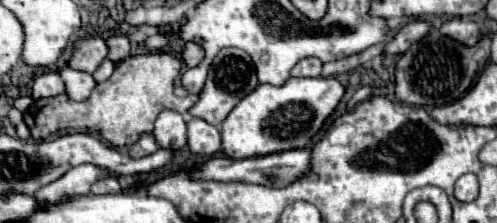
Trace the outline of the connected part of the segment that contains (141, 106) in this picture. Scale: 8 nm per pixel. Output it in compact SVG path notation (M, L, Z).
M149 53L149 55L129 57L117 63L115 73L107 81L99 83L89 99L73 101L65 93L49 99L37 99L25 111L25 123L35 139L47 139L65 129L93 129L99 131L101 137L115 147L119 145L131 147L133 143L139 141L143 133L153 133L155 119L163 109L185 113L189 107L193 107L195 97L177 99L173 95L175 79L179 75L181 75L181 61L169 53Z

